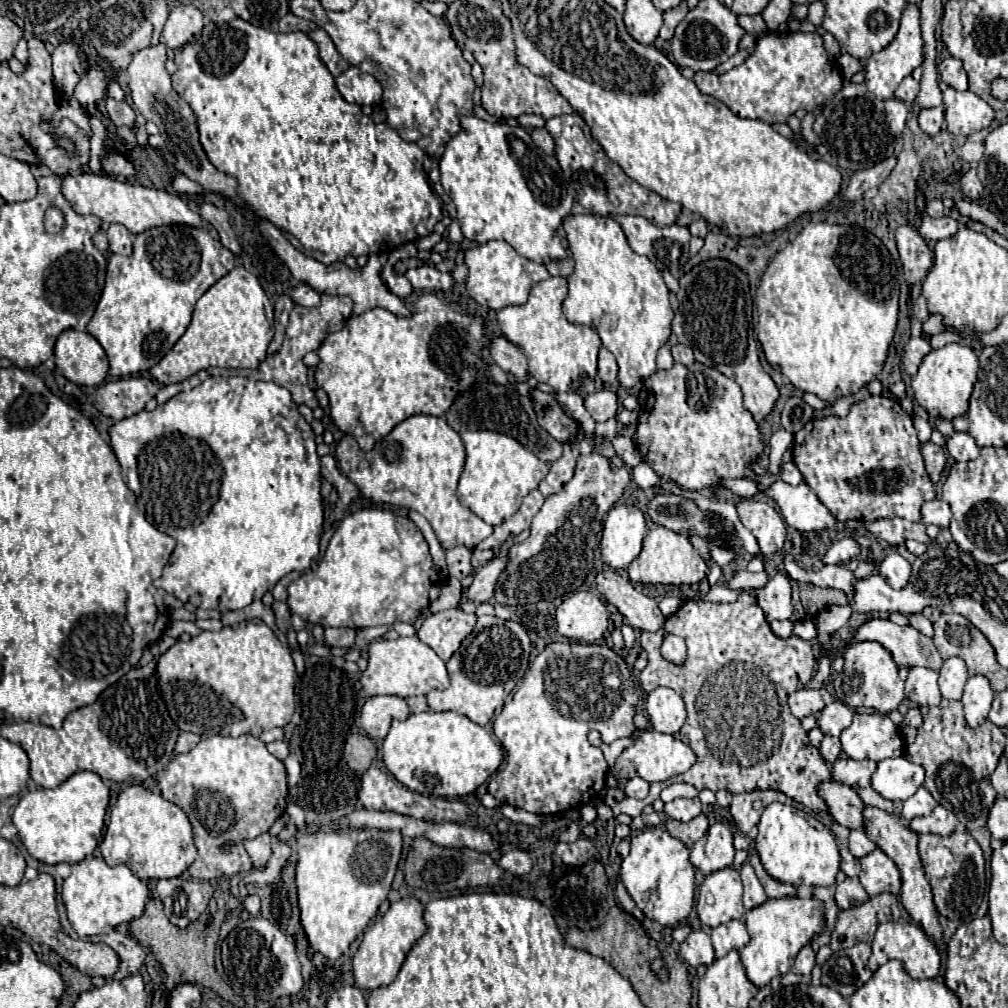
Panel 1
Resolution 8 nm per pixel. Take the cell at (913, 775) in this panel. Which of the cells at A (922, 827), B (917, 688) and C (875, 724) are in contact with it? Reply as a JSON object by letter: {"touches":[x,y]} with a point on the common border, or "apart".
{"A":"apart","B":"apart","C":{"touches":[889,757]}}

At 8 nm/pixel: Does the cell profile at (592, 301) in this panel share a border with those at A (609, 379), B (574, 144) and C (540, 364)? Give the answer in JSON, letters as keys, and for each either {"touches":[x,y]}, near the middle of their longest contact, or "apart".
{"A":{"touches":[615,360]},"B":{"touches":[597,213]},"C":{"touches":[573,321]}}

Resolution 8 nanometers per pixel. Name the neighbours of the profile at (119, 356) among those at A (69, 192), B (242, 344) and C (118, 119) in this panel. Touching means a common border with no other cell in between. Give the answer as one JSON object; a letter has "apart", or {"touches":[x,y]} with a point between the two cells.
{"A":{"touches":[170,224]},"B":{"touches":[191,317]},"C":"apart"}

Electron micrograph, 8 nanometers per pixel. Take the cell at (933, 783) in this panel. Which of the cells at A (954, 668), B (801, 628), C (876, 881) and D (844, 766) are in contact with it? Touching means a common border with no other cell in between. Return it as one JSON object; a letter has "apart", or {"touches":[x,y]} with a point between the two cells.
{"A":{"touches":[950,699]},"B":"apart","C":"apart","D":"apart"}

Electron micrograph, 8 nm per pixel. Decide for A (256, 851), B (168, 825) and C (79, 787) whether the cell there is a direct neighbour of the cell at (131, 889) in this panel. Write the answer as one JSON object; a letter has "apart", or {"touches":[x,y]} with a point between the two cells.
{"A":"apart","B":{"touches":[121,863]},"C":{"touches":[85,857]}}

